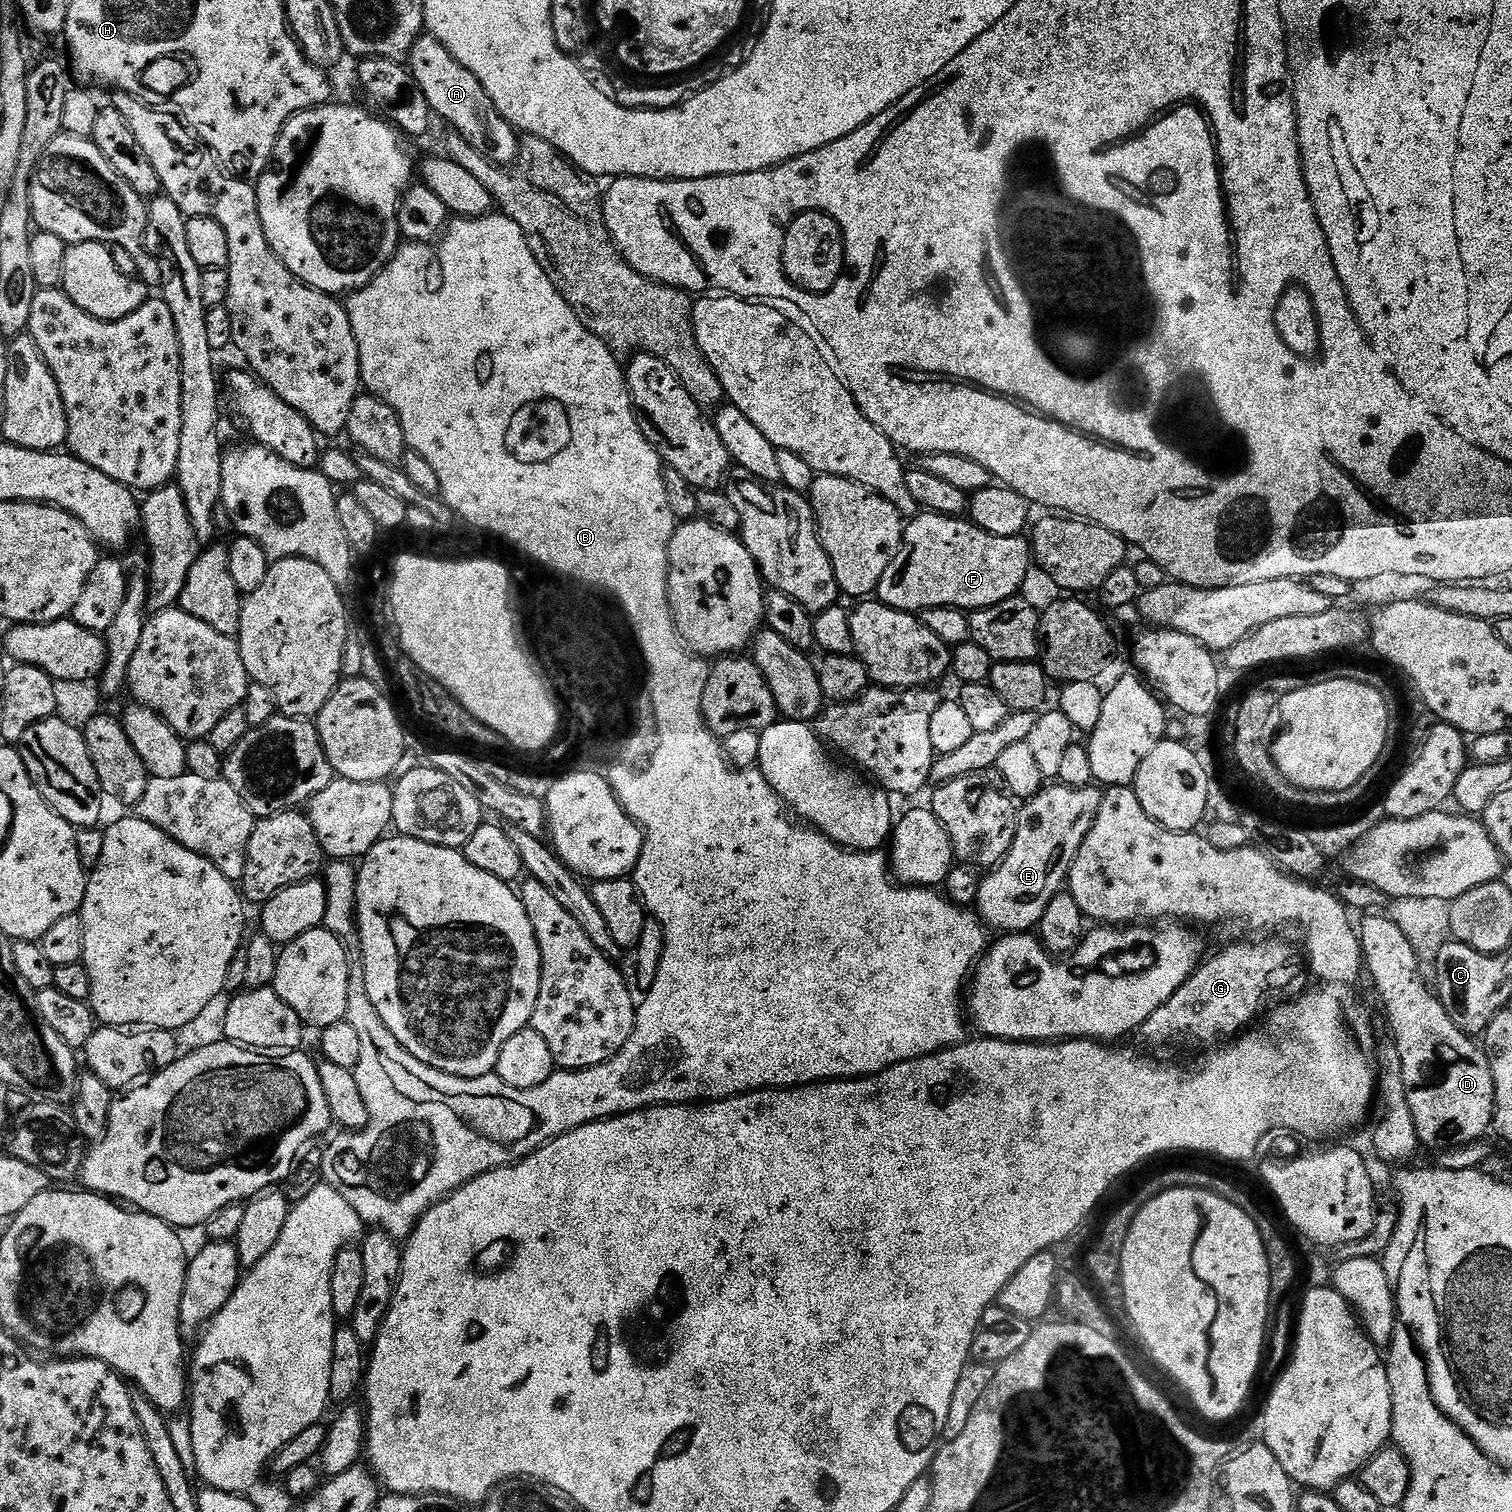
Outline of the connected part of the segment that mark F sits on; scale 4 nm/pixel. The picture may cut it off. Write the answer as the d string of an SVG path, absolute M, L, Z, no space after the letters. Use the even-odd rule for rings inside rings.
M924 510L907 521L904 541L900 543L898 554L894 554L894 562L886 566L886 574L882 574L875 595L881 604L913 614L923 613L933 606L963 610L989 608L1017 595L1031 568L1034 568L1032 545L1023 535L995 536L973 524L971 519Z

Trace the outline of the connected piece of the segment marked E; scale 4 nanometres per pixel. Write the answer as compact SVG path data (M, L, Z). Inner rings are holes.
M1045 786L1033 800L1027 801L1019 809L1016 821L1014 842L1002 863L987 873L988 877L980 880L980 889L974 905L981 921L996 934L1028 934L1039 925L1042 914L1050 902L1068 883L1068 872L1072 869L1078 850L1082 850L1082 842L1086 842L1086 834L1094 826L1094 818L1098 818L1098 806L1102 795L1096 786L1087 788L1067 788L1065 786Z

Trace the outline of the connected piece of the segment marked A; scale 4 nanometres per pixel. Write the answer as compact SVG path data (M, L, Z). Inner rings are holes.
M423 34L418 37L412 51L409 53L406 63L412 69L418 86L422 86L422 94L426 94L426 102L430 102L433 113L440 116L452 127L451 131L460 136L478 154L485 156L497 166L512 166L517 163L521 137L510 122L498 114L494 102L490 102L490 94L482 90L482 82L442 46L442 42L433 36Z

